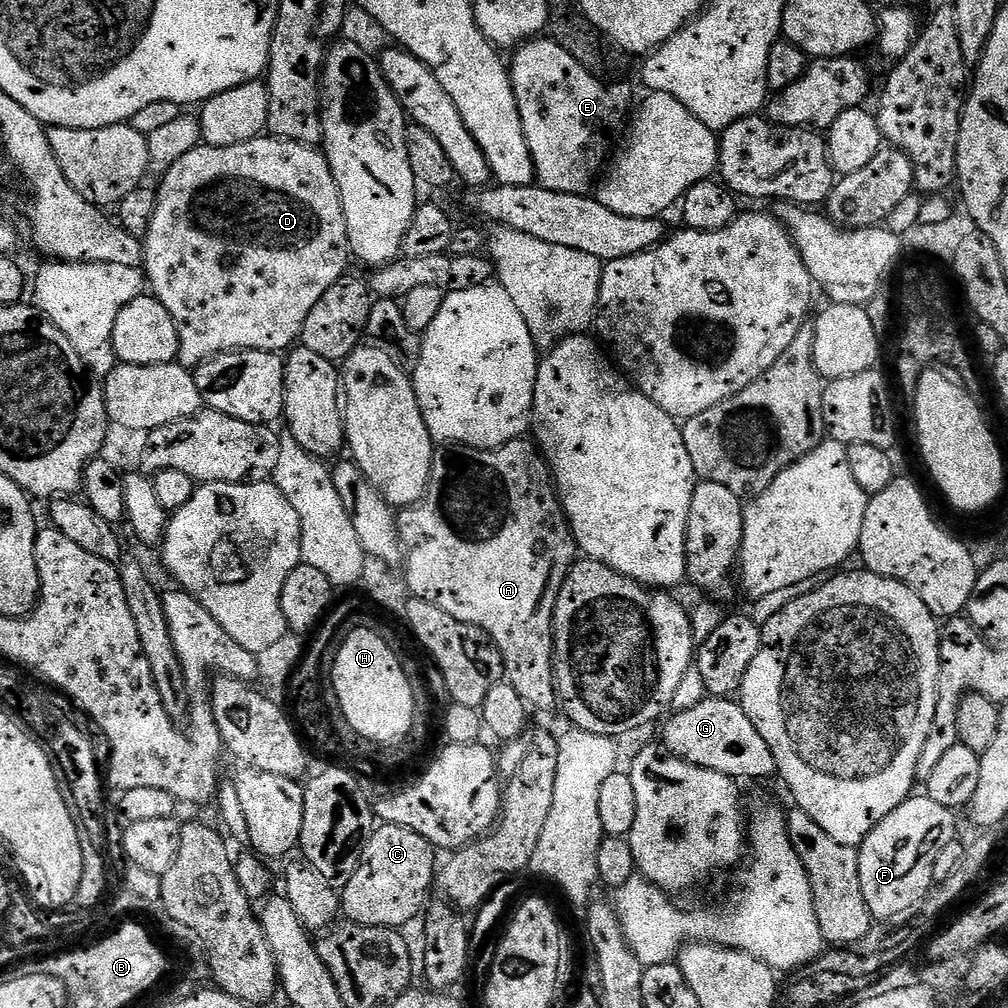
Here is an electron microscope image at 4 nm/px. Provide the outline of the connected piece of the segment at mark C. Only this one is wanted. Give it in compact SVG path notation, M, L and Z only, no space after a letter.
M385 823L379 827L359 849L356 869L340 892L340 906L351 923L400 930L416 915L417 919L425 907L424 895L431 884L433 887L438 872L438 852L429 840L422 838L422 834L414 834L414 830Z

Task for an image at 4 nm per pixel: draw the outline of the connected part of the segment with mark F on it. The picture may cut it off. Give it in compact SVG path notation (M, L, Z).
M913 794L898 805L870 834L858 845L858 878L862 884L862 898L866 898L866 906L870 914L880 922L891 921L896 915L905 915L915 909L916 903L926 895L933 884L932 867L940 847L957 835L957 813L946 806L938 806L927 794Z

